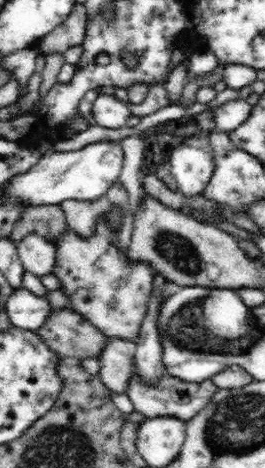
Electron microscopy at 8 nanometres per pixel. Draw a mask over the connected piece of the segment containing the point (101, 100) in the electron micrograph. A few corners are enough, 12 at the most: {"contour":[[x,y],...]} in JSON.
{"contour":[[98,94],[92,115],[99,126],[118,129],[131,115],[125,102]]}

